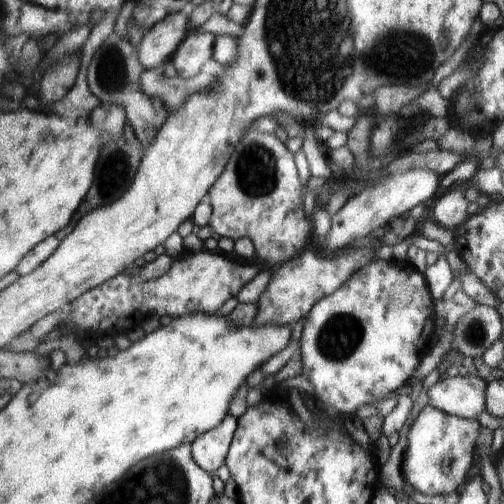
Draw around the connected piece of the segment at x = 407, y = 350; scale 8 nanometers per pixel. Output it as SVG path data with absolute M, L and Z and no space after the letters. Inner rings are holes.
M408 258L402 261L372 260L369 264L362 266L353 273L345 284L329 296L324 296L319 302L316 302L310 313L305 317L304 330L300 338L300 357L302 357L303 372L302 376L310 381L314 386L314 400L321 404L318 410L324 410L328 406L339 413L356 413L360 406L365 404L374 404L375 402L387 399L393 396L398 388L403 387L412 378L415 369L419 366L421 360L428 354L428 346L431 345L436 336L436 315L434 313L434 299L427 288L427 283L423 275L414 267L412 260Z

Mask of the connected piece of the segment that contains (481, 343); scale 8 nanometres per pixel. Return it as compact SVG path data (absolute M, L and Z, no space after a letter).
M475 305L454 326L452 348L465 357L482 357L502 336L502 320L495 308Z

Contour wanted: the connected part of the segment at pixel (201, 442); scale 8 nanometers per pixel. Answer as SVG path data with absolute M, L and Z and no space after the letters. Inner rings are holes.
M228 414L217 428L198 436L191 443L195 464L205 472L217 472L218 468L225 464L236 428L237 419Z

